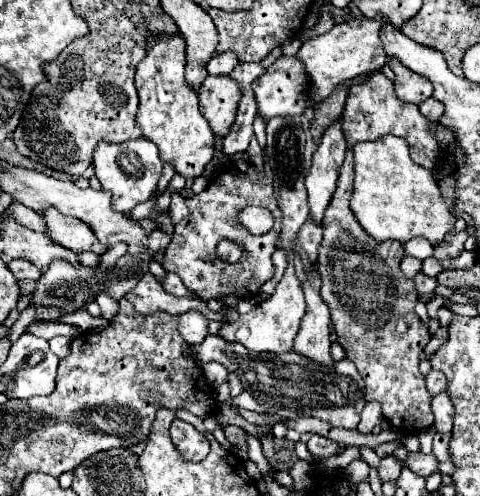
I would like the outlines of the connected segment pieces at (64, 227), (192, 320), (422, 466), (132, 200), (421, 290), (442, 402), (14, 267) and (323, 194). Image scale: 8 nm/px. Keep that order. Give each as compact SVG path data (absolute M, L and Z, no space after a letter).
M48 208L44 214L44 222L48 224L48 236L72 250L72 252L94 252L98 256L102 256L102 252L106 252L108 248L102 248L102 244L98 244L98 238L94 236L94 232L90 232L88 224L82 224L82 220L74 220L72 216L62 216L58 210Z
M184 312L178 320L178 332L188 344L198 344L208 336L208 320L202 312Z
M408 454L408 458L406 458L406 462L402 462L402 466L408 466L414 474L418 474L418 476L430 476L432 472L436 472L438 468L436 468L436 458L434 458L434 454L430 454L430 456L424 456L424 454Z
M146 138L126 140L120 144L100 142L94 150L92 164L96 170L96 178L102 184L102 190L112 194L112 208L118 212L130 212L136 204L146 202L154 194L158 178L162 174L162 160L158 156L158 148Z
M422 272L416 274L414 282L416 282L416 288L418 288L418 296L424 296L426 292L430 292L430 290L434 290L434 288L438 286L436 278L428 278L428 276L424 276Z
M440 392L432 398L432 412L434 412L434 428L438 432L450 432L452 418L454 418L454 406L448 396L448 392Z
M12 260L10 264L8 264L8 268L10 268L10 272L18 278L18 280L36 280L38 276L40 276L40 270L32 264L32 262L28 262L28 260Z
M336 120L326 128L318 144L318 150L314 152L310 172L306 176L310 214L316 224L324 218L324 210L328 208L330 198L336 190L338 172L344 162L346 150L348 150L348 144L342 132L342 120Z

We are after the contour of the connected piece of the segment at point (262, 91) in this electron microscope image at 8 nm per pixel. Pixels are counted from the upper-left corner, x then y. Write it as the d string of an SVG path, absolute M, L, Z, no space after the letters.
M280 56L252 86L258 102L258 112L264 120L270 120L272 116L296 116L310 108L310 104L306 104L306 96L302 96L302 92L306 92L306 70L296 56Z

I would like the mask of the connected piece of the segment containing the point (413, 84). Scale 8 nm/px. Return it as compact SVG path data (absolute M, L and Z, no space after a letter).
M390 58L388 64L390 64L390 68L396 74L394 88L396 88L396 96L400 100L414 102L414 104L422 104L426 98L432 96L432 84L430 84L428 78L412 72L398 58Z

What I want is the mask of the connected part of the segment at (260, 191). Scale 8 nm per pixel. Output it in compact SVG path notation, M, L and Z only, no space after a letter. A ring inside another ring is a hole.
M252 168L246 174L240 170L224 172L204 192L192 196L188 200L188 206L192 214L174 226L172 240L164 252L164 270L178 274L186 288L190 288L190 292L202 300L222 300L228 294L234 294L238 298L258 294L260 286L274 274L272 252L276 250L278 228L282 224L282 212L278 212L278 202L274 200L270 168L266 168L266 172ZM246 206L262 206L270 210L274 216L274 228L262 236L250 234L238 220L238 212ZM220 240L232 240L244 250L242 258L236 264L218 258L216 246Z

